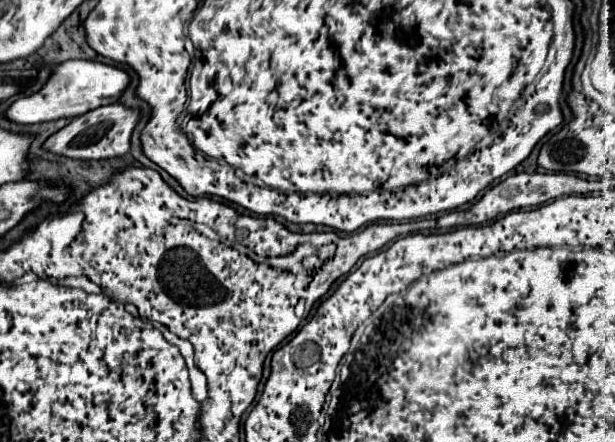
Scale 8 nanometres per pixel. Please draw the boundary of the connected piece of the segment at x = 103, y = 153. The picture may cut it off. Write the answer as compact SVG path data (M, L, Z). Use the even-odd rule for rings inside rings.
M119 103L97 107L85 115L75 117L61 131L53 133L43 143L43 149L49 153L55 153L55 155L63 155L63 157L71 157L71 159L85 159L85 161L119 157L129 151L129 143L131 143L129 139L131 139L131 133L135 129L137 121L139 121L139 111L127 109Z

